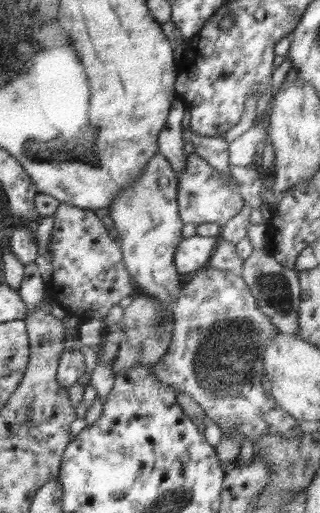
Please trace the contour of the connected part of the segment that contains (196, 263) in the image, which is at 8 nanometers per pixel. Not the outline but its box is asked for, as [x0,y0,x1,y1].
[173,235,217,275]

